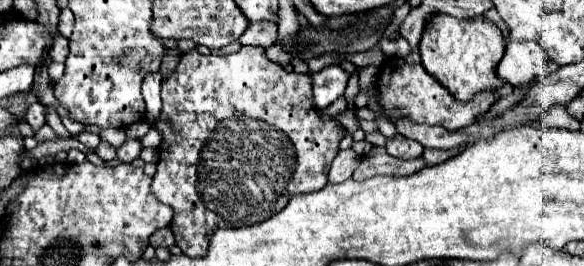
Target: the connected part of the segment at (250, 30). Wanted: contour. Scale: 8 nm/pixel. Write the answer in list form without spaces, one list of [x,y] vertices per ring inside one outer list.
[[[253,23],[247,27],[247,31],[239,37],[241,45],[251,45],[251,47],[271,47],[277,39],[277,27],[275,23]]]

